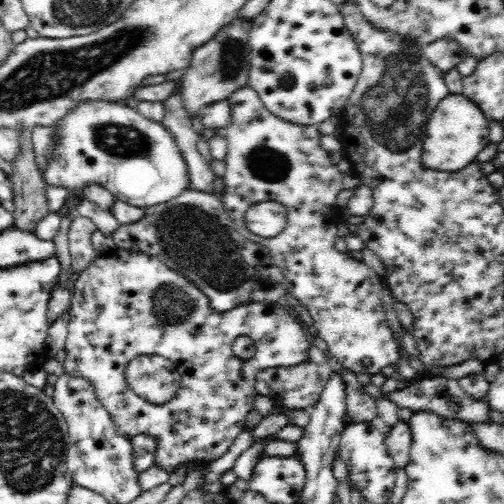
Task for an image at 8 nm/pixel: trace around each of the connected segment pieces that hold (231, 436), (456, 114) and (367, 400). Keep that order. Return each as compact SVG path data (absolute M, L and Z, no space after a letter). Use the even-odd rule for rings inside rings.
M111 249L106 254L99 254L91 266L86 268L86 271L78 274L74 277L73 282L75 289L71 299L70 310L70 322L68 322L68 336L65 340L66 357L63 360L64 375L72 377L80 377L92 381L96 385L96 396L108 411L111 416L112 422L116 427L120 436L125 438L134 438L138 434L148 434L153 436L156 440L157 448L154 456L154 463L160 468L164 468L166 472L171 473L178 468L181 464L188 463L189 461L204 461L210 462L218 460L221 456L224 456L228 452L228 448L232 446L232 442L236 440L236 436L246 429L246 416L250 410L254 410L254 396L258 396L255 383L258 372L265 369L282 367L288 368L291 365L297 365L309 360L313 354L310 351L311 345L304 335L304 330L298 322L294 314L290 314L286 309L282 309L278 304L270 302L264 303L264 301L257 301L256 303L249 303L248 305L241 305L240 307L228 310L227 312L214 312L209 306L209 299L204 295L204 292L197 288L188 278L181 276L178 272L167 268L158 258L150 256L142 252L131 252L130 250L123 249ZM238 336L250 336L255 342L256 353L250 359L240 359L236 357L232 352L232 343ZM146 354L157 354L164 358L170 359L177 367L177 372L181 375L182 384L180 389L175 394L172 400L166 402L166 404L152 404L143 398L140 398L131 387L125 378L125 371L128 367L128 363L137 356Z
M451 93L436 104L429 116L423 137L421 161L425 168L456 172L476 161L476 156L488 143L489 118L464 94Z
M331 352L323 356L327 359L330 370L338 373L346 386L346 415L351 418L349 422L366 422L376 418L376 416L378 416L376 400L363 390L364 386L361 384L357 374L342 366L342 364L331 355Z

